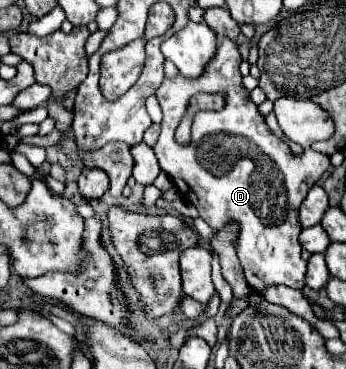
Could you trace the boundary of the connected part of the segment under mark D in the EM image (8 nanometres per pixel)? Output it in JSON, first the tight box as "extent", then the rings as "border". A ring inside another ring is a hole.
{"extent":[152,39,330,289],"border":[[[222,39],[218,45],[218,57],[210,61],[210,69],[198,81],[182,81],[182,77],[166,79],[156,91],[160,107],[164,111],[162,133],[152,147],[160,169],[174,179],[182,179],[198,197],[198,213],[212,227],[222,229],[228,221],[240,223],[238,257],[246,273],[246,281],[252,289],[264,289],[268,285],[286,285],[292,289],[304,287],[306,261],[302,261],[302,247],[298,235],[302,231],[298,221],[298,207],[304,201],[312,185],[330,167],[324,153],[306,149],[296,157],[288,145],[272,135],[258,105],[250,99],[250,91],[242,85],[238,65],[242,57],[238,47],[230,39]],[[196,93],[228,93],[228,103],[222,111],[198,111],[192,119],[192,141],[180,147],[174,141],[174,131],[180,119],[186,115],[190,99]]]}

